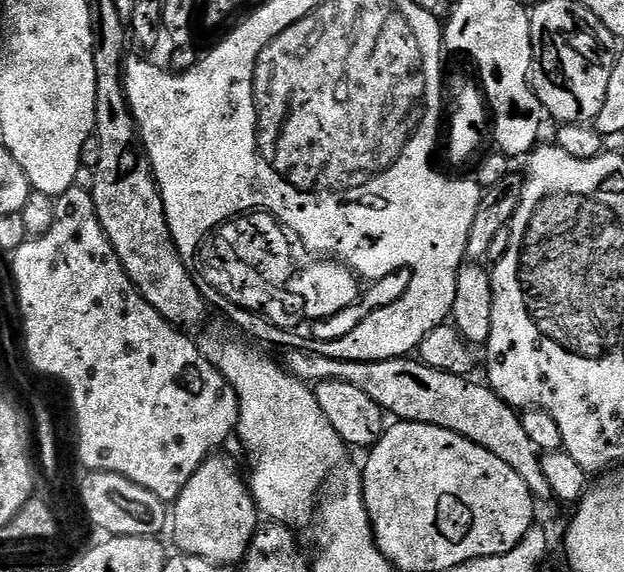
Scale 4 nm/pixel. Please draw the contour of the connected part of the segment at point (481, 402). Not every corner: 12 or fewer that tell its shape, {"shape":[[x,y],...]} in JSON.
{"shape":[[297,347],[297,381],[352,383],[397,420],[444,427],[551,488],[519,412],[483,382],[410,358]]}

